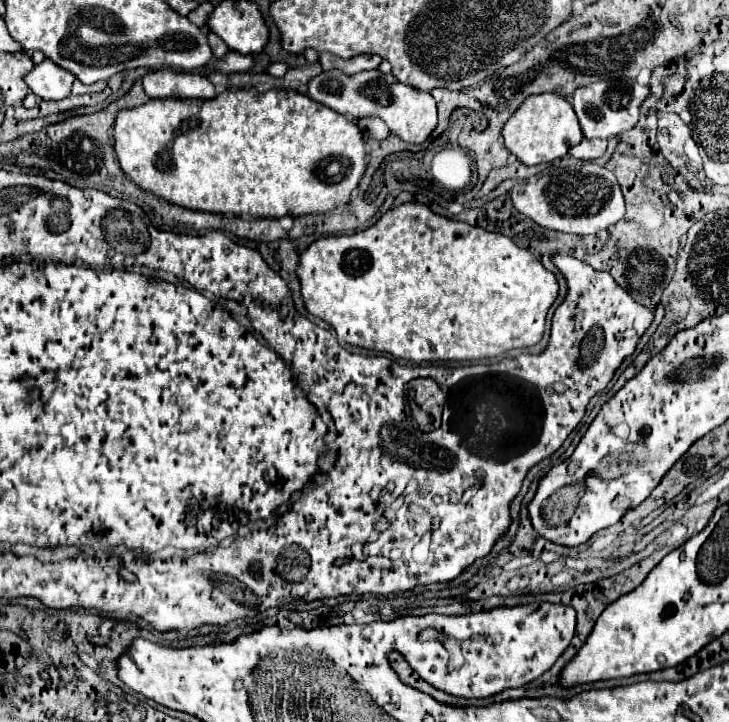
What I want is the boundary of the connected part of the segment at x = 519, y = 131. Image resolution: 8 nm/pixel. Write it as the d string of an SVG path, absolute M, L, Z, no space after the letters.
M540 93L534 97L526 97L526 101L522 101L522 105L504 125L502 135L506 149L516 155L524 165L538 165L560 159L584 137L572 105L556 93Z

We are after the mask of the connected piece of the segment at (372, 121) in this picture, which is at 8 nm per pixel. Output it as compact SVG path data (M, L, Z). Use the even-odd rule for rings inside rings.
M364 117L358 121L358 127L368 139L374 139L374 141L382 141L390 135L390 131L386 129L386 123L380 117Z

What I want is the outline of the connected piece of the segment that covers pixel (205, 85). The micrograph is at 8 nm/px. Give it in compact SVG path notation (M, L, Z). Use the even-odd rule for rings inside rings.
M158 69L144 75L144 91L150 97L170 99L214 99L214 85L200 73Z

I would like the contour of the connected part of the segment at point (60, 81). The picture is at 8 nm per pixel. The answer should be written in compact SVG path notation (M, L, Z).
M44 59L26 75L24 81L34 95L46 101L58 101L70 95L76 77L70 71L62 69L60 65L54 65L54 61Z

